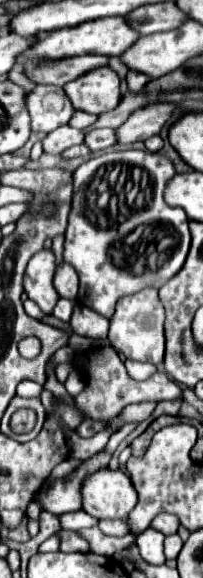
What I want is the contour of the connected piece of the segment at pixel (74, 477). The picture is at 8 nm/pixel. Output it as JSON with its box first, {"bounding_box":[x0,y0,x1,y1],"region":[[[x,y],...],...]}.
{"bounding_box":[38,451,110,515],"region":[[[100,451],[94,457],[86,459],[72,475],[68,475],[66,479],[54,481],[48,489],[38,493],[38,499],[44,507],[44,511],[56,513],[56,515],[80,511],[82,509],[82,483],[84,483],[84,479],[100,469],[108,469],[108,461],[110,461],[110,457],[104,451]]]}

